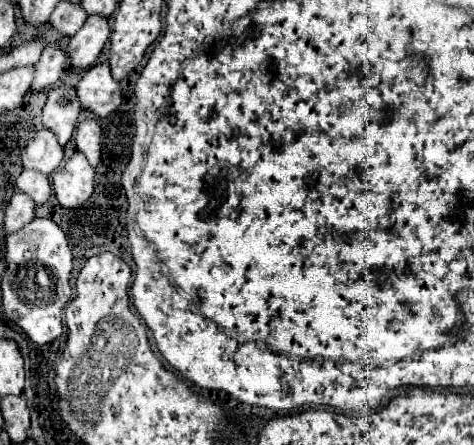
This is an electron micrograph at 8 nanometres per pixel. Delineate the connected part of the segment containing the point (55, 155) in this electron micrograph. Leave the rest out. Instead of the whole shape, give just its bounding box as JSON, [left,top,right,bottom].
[21,127,63,175]

